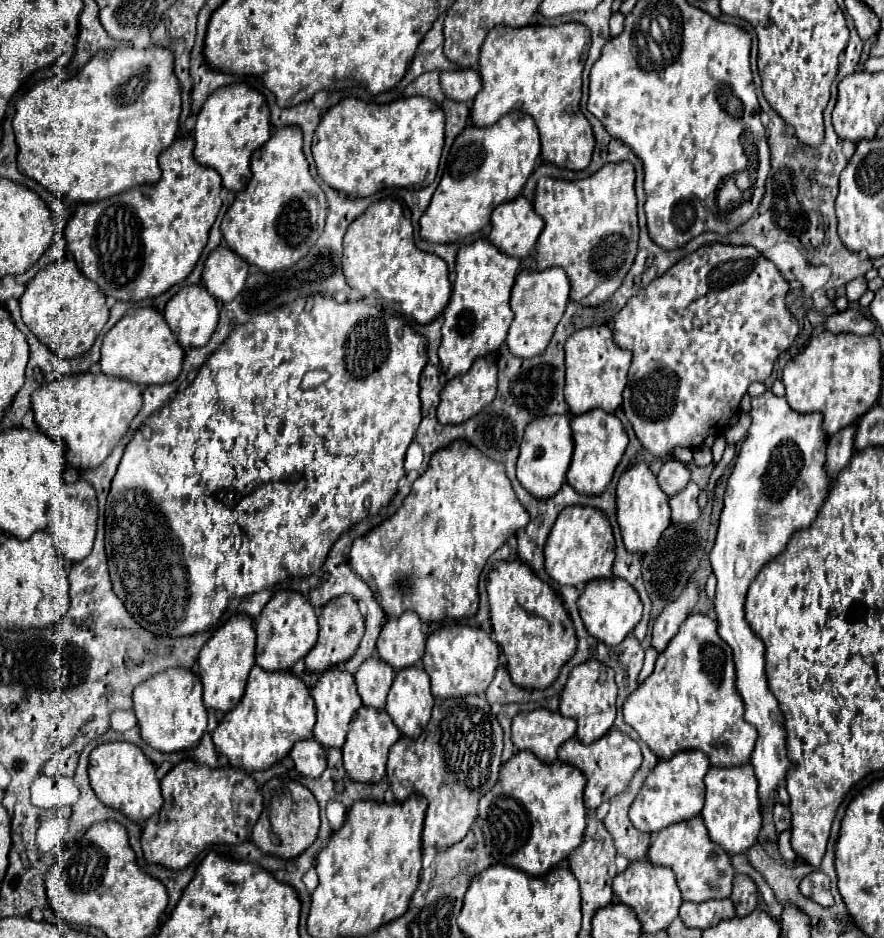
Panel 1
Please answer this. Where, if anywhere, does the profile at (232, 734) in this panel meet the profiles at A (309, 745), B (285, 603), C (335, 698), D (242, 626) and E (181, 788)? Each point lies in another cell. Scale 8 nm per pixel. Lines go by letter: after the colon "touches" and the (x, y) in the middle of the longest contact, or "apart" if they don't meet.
A: touches (297, 742)
B: touches (270, 671)
C: touches (316, 712)
D: touches (243, 691)
E: touches (240, 768)

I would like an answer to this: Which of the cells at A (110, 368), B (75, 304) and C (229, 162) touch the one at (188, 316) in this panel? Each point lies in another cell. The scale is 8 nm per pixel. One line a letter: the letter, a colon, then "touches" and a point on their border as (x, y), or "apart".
A: touches (172, 332)
B: apart
C: apart

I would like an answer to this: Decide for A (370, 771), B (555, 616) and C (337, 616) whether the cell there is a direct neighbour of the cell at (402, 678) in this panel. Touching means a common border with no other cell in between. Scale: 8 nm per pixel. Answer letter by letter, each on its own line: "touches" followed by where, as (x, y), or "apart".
A: touches (393, 722)
B: apart
C: apart

